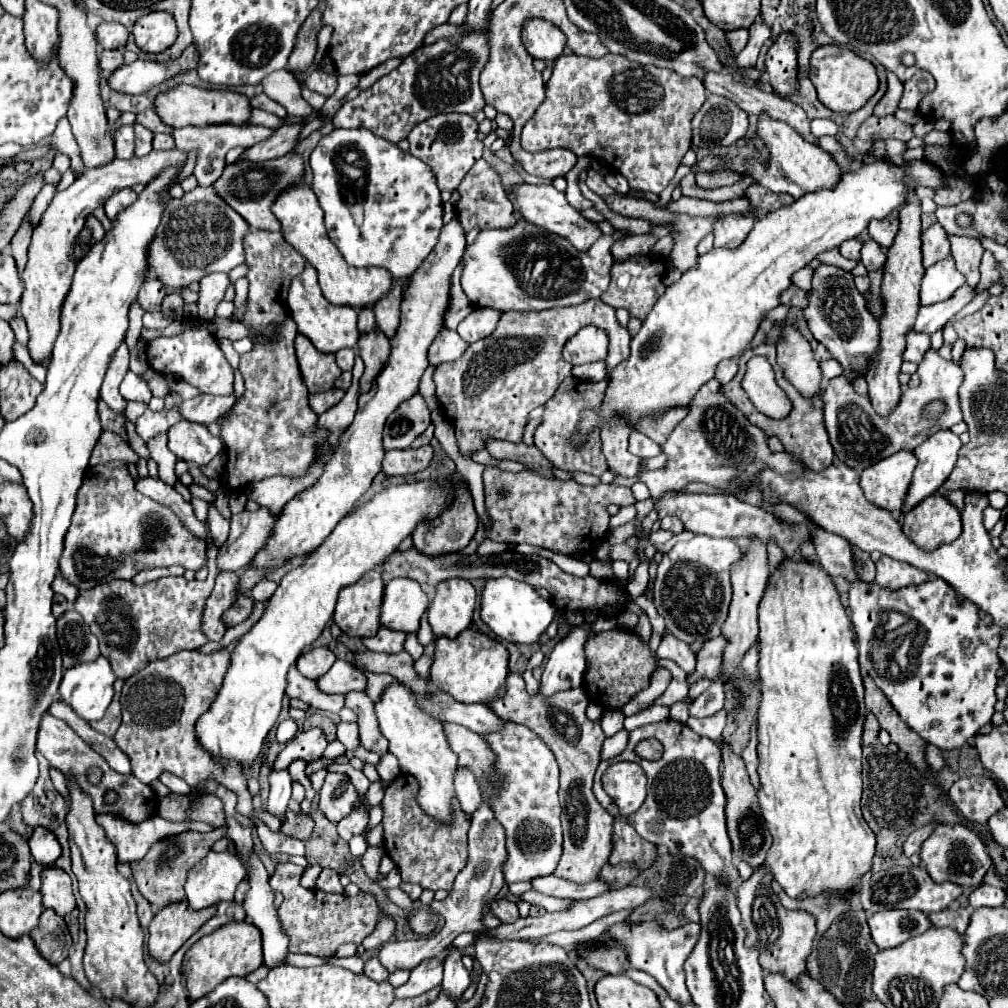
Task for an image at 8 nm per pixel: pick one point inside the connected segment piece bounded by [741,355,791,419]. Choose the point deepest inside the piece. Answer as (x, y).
(759, 382)

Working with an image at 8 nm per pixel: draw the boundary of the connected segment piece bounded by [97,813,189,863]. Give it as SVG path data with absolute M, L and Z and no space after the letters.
M105 813L105 815L97 815L97 823L105 829L107 839L115 843L121 863L139 861L149 851L149 847L159 839L189 829L187 823L173 823L159 815L153 815L141 823L129 823L119 815Z

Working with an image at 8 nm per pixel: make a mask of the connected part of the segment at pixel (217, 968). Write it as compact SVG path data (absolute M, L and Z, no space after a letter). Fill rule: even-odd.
M239 921L239 923L227 923L225 927L213 931L211 935L197 941L187 953L183 961L183 979L189 991L189 999L197 1001L211 993L219 983L223 983L229 977L245 977L251 971L259 969L263 965L261 955L261 931L253 927L253 923Z

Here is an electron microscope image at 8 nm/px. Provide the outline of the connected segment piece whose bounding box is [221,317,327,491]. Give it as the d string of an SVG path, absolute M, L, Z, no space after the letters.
M287 317L275 343L267 343L267 347L255 345L251 353L241 355L239 371L245 379L247 391L245 397L235 405L231 419L225 421L221 429L225 445L233 451L233 491L273 475L305 475L317 455L327 449L327 431L315 429L317 413L307 403L309 391L305 389L295 359L295 335L295 321Z

